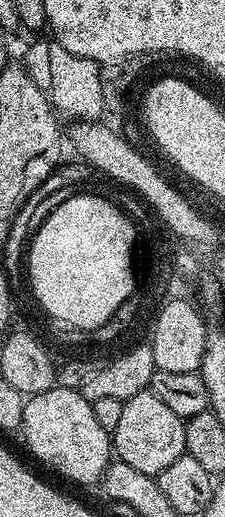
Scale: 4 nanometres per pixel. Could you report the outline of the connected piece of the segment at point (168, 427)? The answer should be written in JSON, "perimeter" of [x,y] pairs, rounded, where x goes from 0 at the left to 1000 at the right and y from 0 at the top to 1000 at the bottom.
{"perimeter":[[[671,752],[613,758],[613,766],[564,770],[547,781],[524,828],[489,836],[511,884],[538,894],[578,897],[578,905],[613,905],[613,913],[680,921],[711,919],[738,905],[756,905],[756,897],[773,897],[773,890],[791,890],[827,876],[822,810],[800,809],[791,797],[764,795],[733,778],[702,774],[702,766],[684,766]]]}

